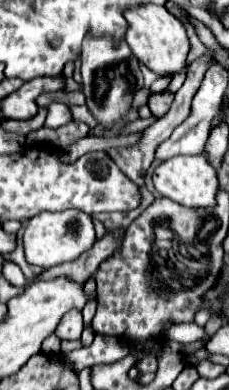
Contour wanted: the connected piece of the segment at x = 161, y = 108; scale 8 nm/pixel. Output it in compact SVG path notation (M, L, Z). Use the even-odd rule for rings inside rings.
M161 91L161 93L151 93L149 95L151 113L157 115L157 117L163 117L169 111L171 103L173 103L173 93L169 93L169 91Z

